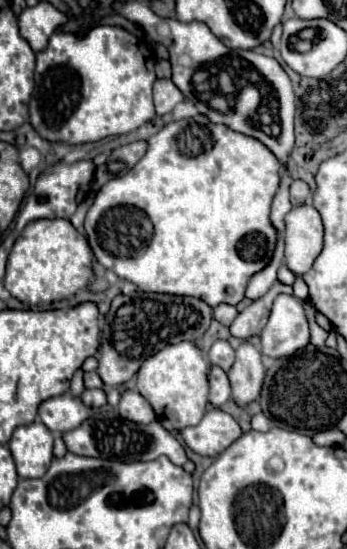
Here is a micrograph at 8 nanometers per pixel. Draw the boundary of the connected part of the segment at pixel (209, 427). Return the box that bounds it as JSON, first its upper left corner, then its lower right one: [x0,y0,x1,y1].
[182,408,242,458]

